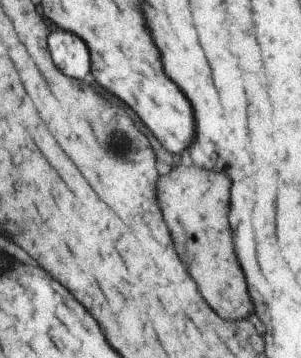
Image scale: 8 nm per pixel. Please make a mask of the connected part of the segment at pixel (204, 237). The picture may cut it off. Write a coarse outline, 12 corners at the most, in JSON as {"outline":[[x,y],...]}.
{"outline":[[180,164],[158,200],[222,318],[256,306],[234,252],[232,180]]}

